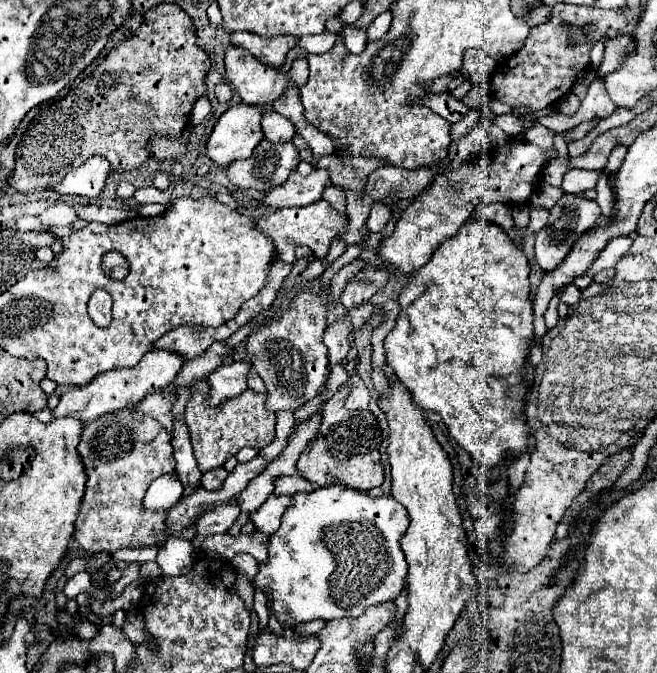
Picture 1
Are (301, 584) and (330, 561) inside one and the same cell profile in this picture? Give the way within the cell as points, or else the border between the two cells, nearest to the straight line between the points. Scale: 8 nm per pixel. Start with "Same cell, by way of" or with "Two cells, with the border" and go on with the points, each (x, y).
Same cell, by way of (311, 591)

